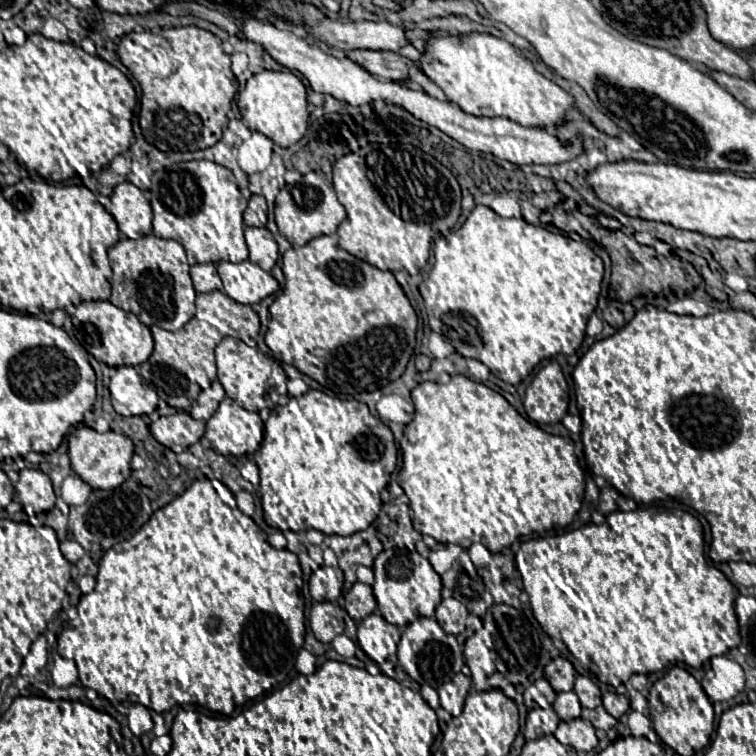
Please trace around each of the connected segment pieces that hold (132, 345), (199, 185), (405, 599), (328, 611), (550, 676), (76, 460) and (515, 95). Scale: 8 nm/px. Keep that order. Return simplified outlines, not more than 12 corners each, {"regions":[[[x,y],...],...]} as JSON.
{"regions":[[[98,300],[72,316],[74,336],[108,366],[140,366],[152,334]],[[210,160],[152,176],[154,236],[196,262],[248,260],[248,202]],[[390,548],[372,590],[386,622],[434,616],[442,580],[424,556]],[[316,602],[310,628],[330,644],[344,632],[344,620],[332,602]],[[554,658],[544,678],[556,692],[574,686],[576,670],[566,658]],[[78,426],[68,438],[72,470],[94,490],[132,474],[126,434]],[[490,34],[428,40],[466,114],[552,128],[574,98]]]}

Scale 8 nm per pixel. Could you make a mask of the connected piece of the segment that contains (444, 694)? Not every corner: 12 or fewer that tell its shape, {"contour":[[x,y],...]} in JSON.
{"contour":[[458,673],[437,689],[440,704],[460,716],[471,678]]}

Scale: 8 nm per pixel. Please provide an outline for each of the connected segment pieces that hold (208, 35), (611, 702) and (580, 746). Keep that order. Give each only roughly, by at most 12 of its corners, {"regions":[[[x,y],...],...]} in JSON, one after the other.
{"regions":[[[130,32],[118,58],[162,152],[214,146],[238,93],[220,38]],[[606,692],[604,708],[616,720],[630,710],[626,696]],[[582,718],[560,722],[560,742],[590,752],[598,746],[594,726]]]}

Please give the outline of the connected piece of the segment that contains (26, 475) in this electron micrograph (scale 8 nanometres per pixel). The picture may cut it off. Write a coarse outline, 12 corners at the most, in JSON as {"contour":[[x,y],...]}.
{"contour":[[20,470],[16,494],[28,517],[56,502],[44,472]]}

